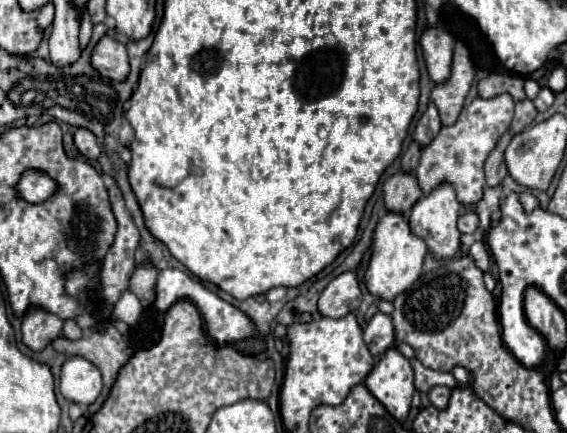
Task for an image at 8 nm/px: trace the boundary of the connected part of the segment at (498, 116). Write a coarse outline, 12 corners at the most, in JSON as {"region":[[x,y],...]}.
{"region":[[510,95],[476,97],[422,149],[424,193],[450,181],[482,197],[484,161],[514,115]]}

